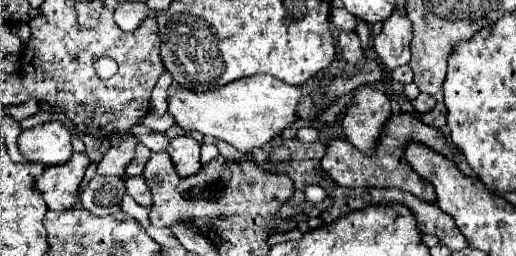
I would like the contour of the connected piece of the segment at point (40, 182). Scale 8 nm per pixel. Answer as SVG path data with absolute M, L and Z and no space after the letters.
M73 153L65 165L45 167L43 175L35 179L37 191L43 195L47 209L65 211L79 207L79 185L89 167L85 153Z

